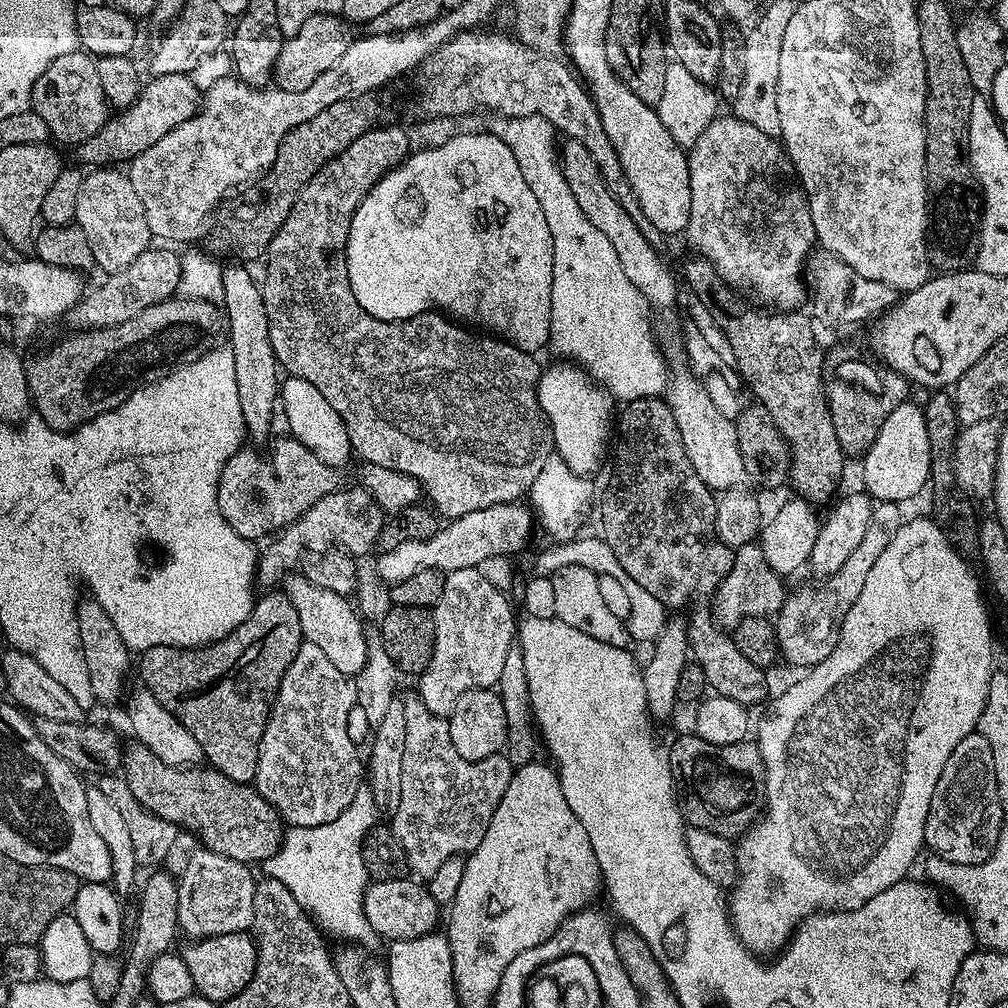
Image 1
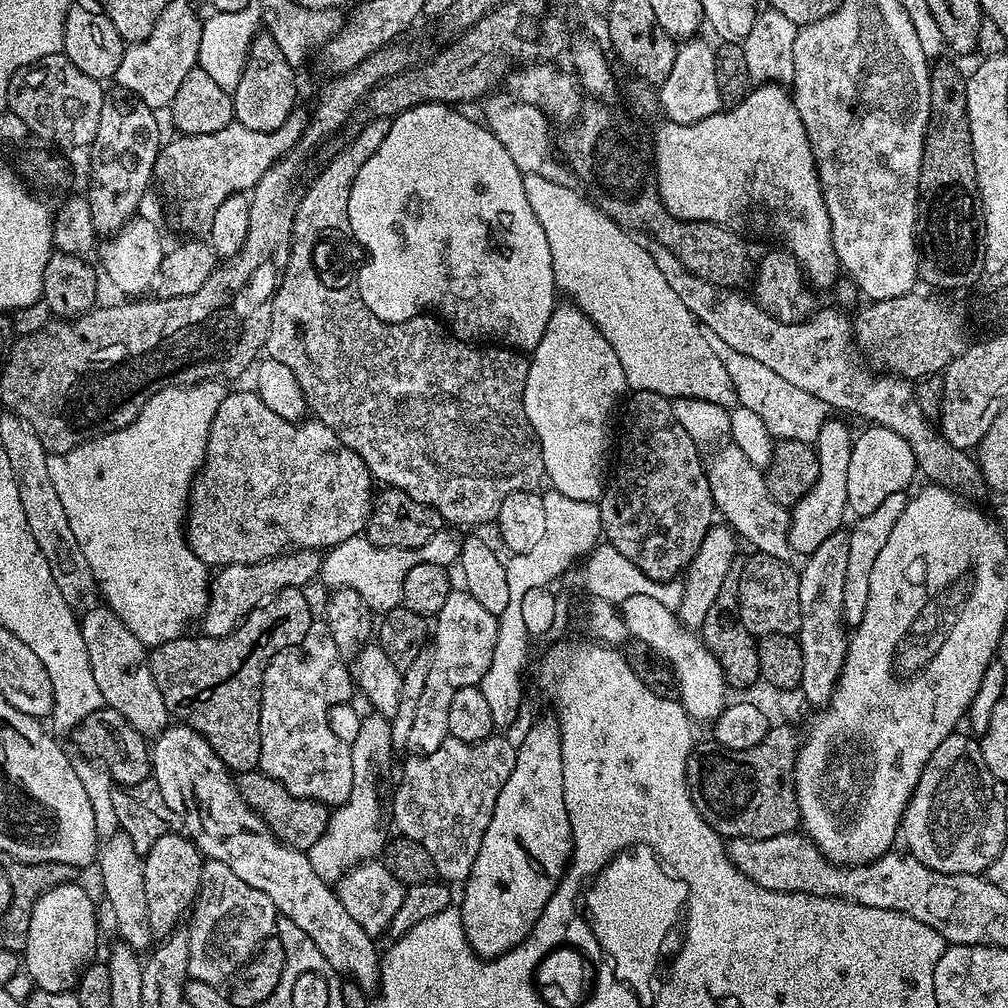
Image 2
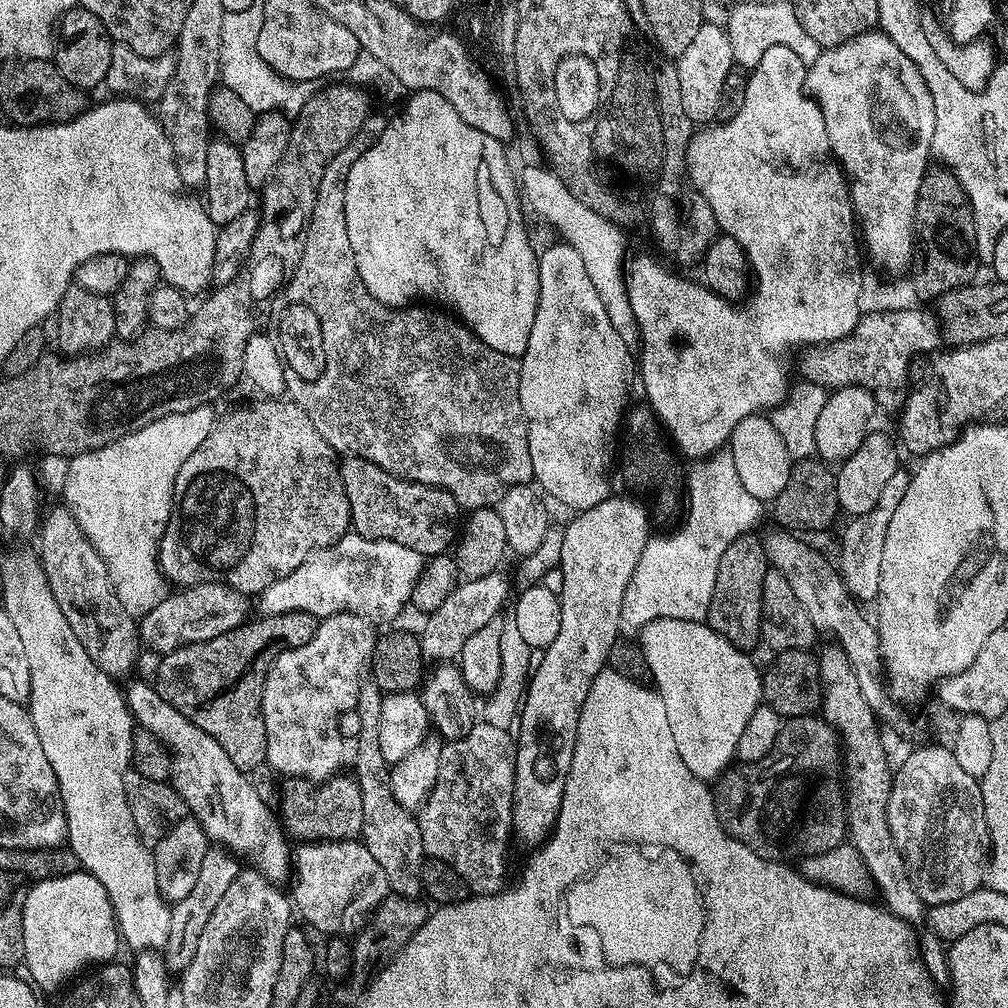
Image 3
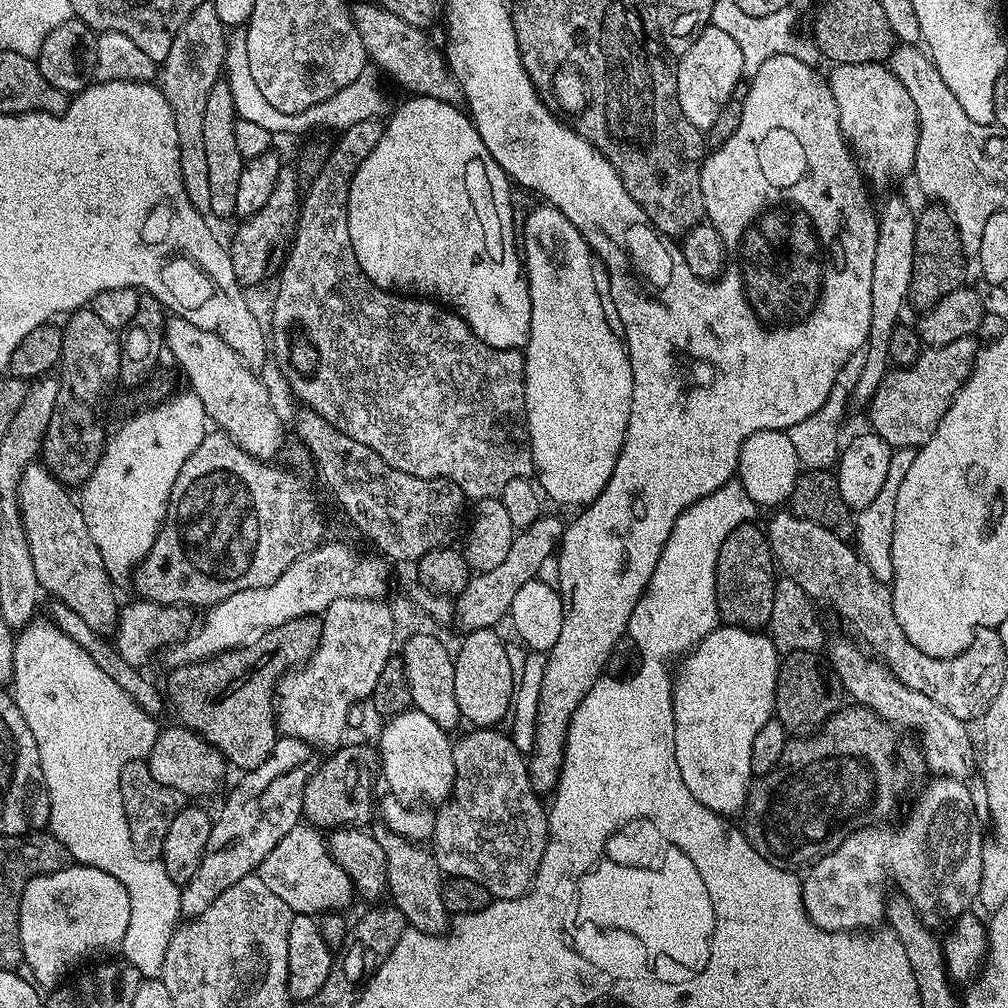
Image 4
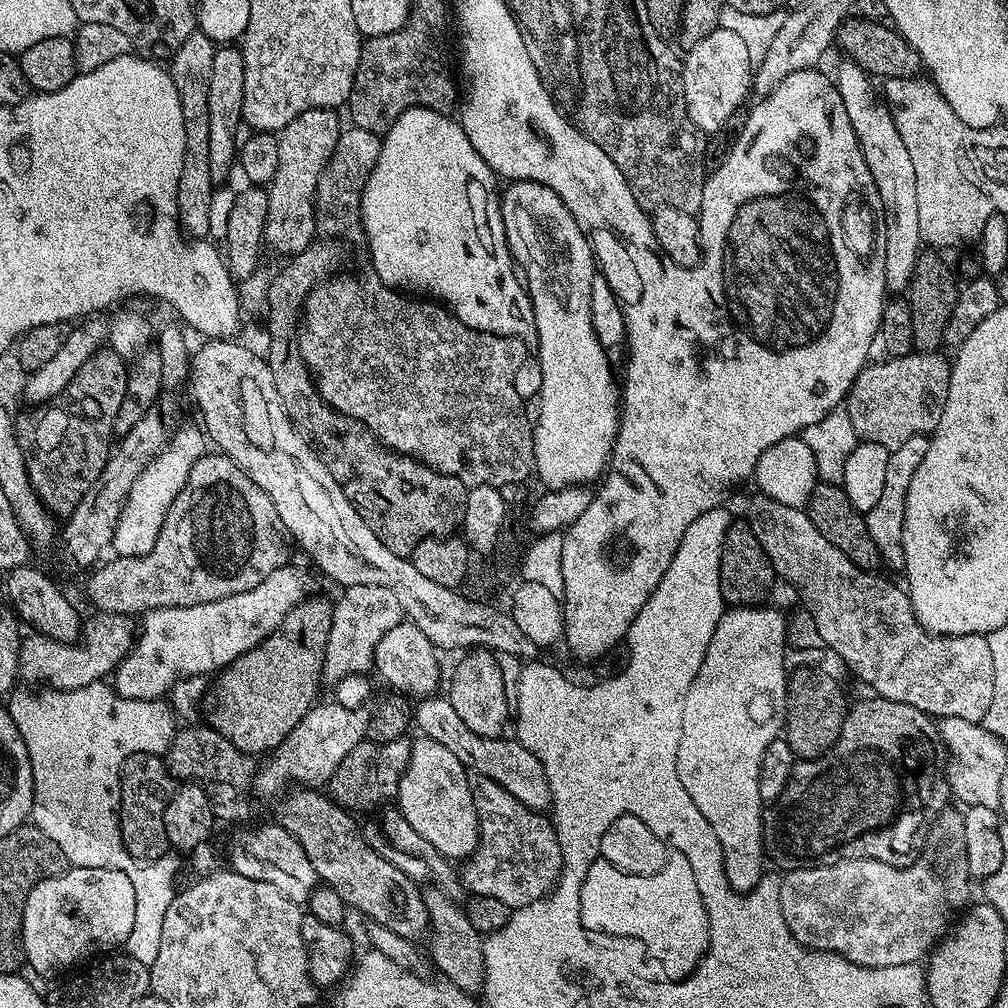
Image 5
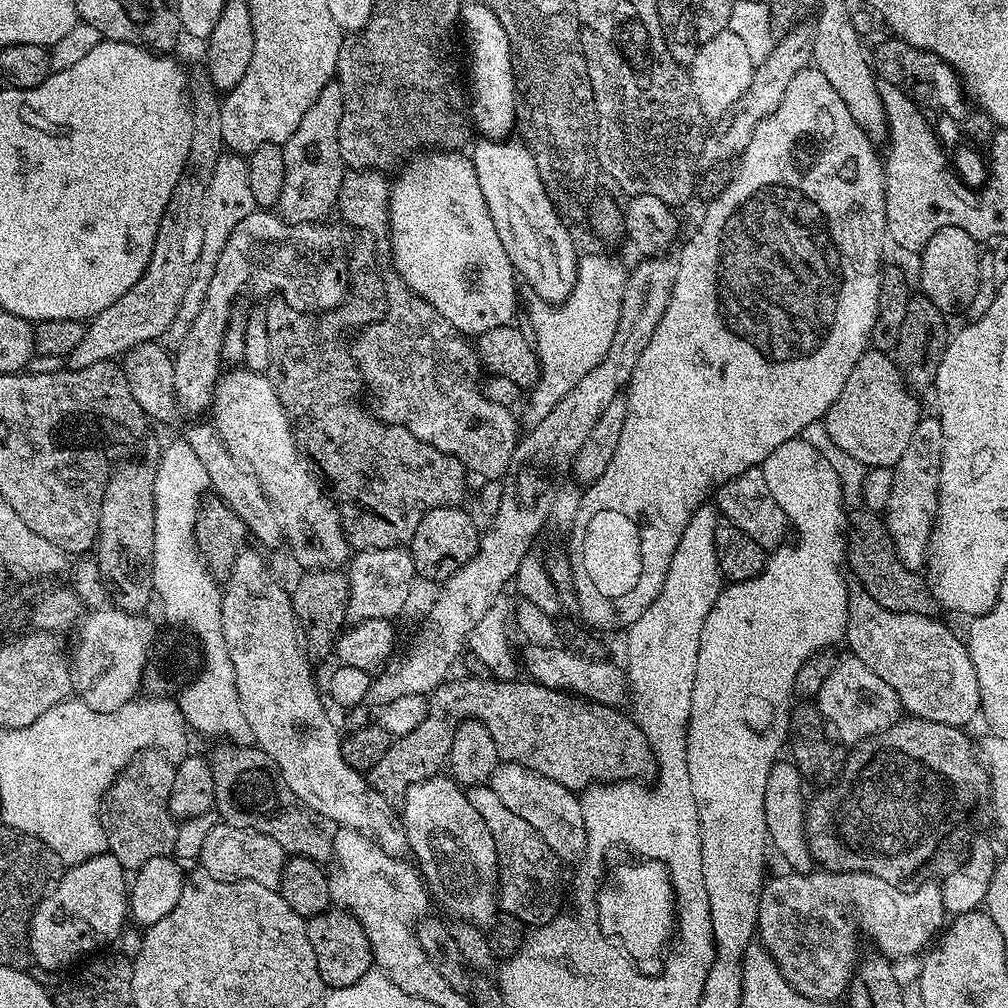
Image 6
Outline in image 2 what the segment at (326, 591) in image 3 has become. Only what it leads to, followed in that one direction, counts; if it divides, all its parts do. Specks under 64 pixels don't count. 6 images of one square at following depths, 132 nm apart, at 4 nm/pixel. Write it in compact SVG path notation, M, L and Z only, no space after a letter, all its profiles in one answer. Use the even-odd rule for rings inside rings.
M441 530L420 548L379 548L363 535L351 536L346 542L329 548L326 552L327 563L322 568L322 580L329 584L329 589L352 588L365 600L370 609L383 614L392 608L401 607L400 595L402 582L410 574L410 566L422 562L434 562L452 566L460 559L461 537L452 530Z

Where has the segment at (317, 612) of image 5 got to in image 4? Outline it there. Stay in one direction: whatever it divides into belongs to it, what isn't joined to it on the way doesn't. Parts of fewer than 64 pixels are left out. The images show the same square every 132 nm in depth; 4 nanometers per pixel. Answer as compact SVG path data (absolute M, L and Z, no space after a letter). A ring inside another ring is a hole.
M319 615L299 616L293 620L284 619L282 626L267 629L244 648L232 648L213 656L210 660L200 660L196 664L181 664L171 669L166 696L180 715L183 727L197 732L206 743L218 749L233 769L247 770L262 766L274 750L278 739L276 727L276 686L287 672L308 663L308 659L318 650L322 642L323 619Z

